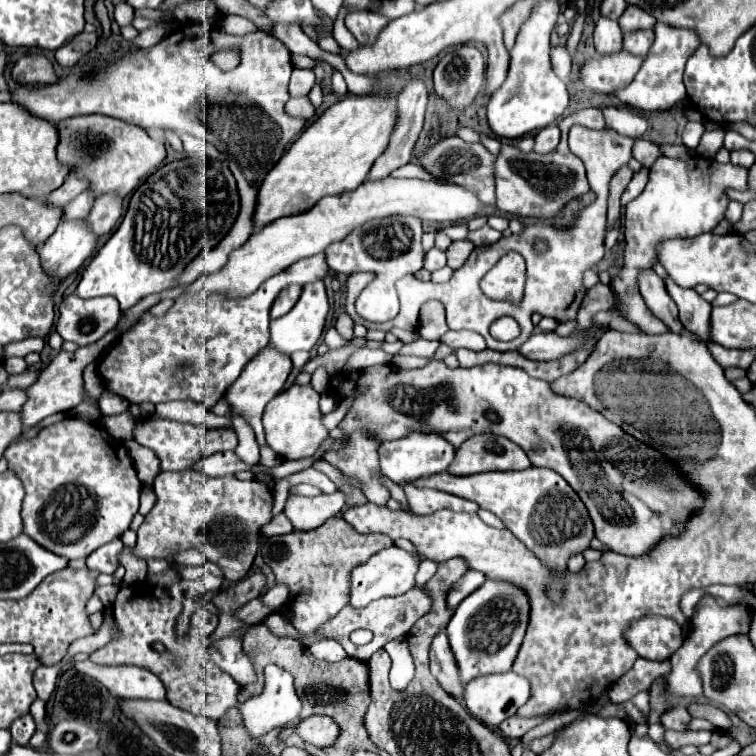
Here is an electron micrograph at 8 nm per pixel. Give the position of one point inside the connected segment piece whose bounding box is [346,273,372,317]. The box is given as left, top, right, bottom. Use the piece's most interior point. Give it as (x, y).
(357, 282)

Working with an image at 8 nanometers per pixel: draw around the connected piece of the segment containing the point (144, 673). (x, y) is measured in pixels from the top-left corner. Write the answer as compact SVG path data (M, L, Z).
M82 661L78 671L100 681L116 699L166 699L166 689L162 681L148 669L134 665L96 665L92 661Z

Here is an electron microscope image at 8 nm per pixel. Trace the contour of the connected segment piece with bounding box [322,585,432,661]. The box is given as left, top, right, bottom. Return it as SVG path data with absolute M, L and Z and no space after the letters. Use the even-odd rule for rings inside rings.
M414 587L410 589L408 593L400 595L400 597L386 597L386 599L378 599L378 601L372 601L368 607L364 609L354 609L350 605L346 605L334 619L330 619L326 625L324 625L324 633L328 639L334 639L338 641L348 657L356 657L356 659L362 659L362 661L368 661L372 657L372 653L376 653L378 649L382 649L388 641L392 639L398 639L398 637L406 637L408 631L412 629L412 625L426 613L430 613L432 609L432 597L428 595L426 587ZM354 629L370 629L374 633L374 639L368 643L368 645L362 645L362 647L356 647L352 641L350 641L350 633Z

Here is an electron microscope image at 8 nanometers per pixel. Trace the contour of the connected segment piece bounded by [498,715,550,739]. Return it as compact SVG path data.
M514 715L512 719L504 721L498 725L500 729L500 735L506 737L506 739L520 739L524 733L528 733L532 727L540 725L544 719L548 719L550 715L542 715L542 717L532 717L532 719L526 719L526 717L518 717Z

